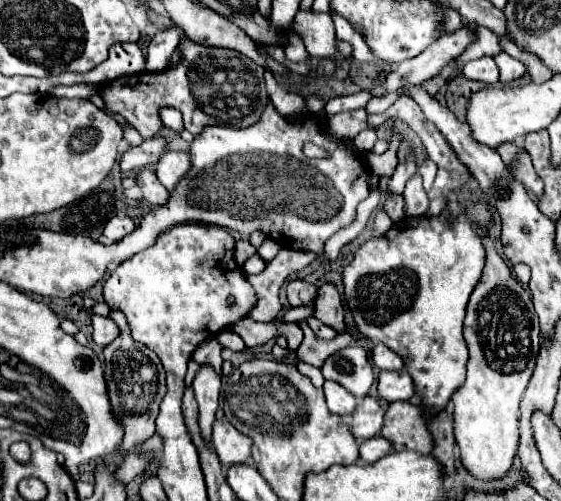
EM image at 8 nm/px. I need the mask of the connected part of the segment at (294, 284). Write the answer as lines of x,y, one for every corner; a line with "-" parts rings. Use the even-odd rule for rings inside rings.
294,279
286,287
288,291
288,303
292,307
302,307
302,305
312,305
318,295
318,287
300,279

